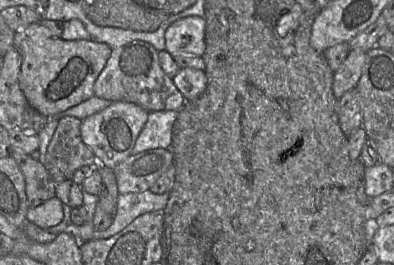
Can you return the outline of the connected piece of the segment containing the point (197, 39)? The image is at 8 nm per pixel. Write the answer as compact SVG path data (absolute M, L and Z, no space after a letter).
M200 16L180 18L165 31L166 50L171 54L203 55L205 51L205 19Z

